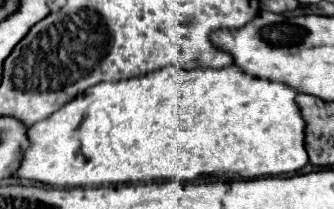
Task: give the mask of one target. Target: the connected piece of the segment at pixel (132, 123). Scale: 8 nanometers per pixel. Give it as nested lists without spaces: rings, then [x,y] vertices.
[[[236,64],[194,70],[168,66],[128,80],[100,82],[32,126],[32,146],[24,152],[18,176],[68,188],[88,184],[134,184],[158,178],[194,182],[206,178],[250,180],[292,174],[308,164],[304,146],[306,124],[296,96],[296,88],[272,80],[258,80],[258,76],[246,74]]]

